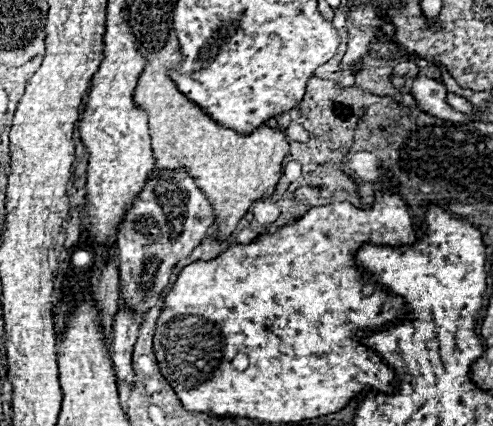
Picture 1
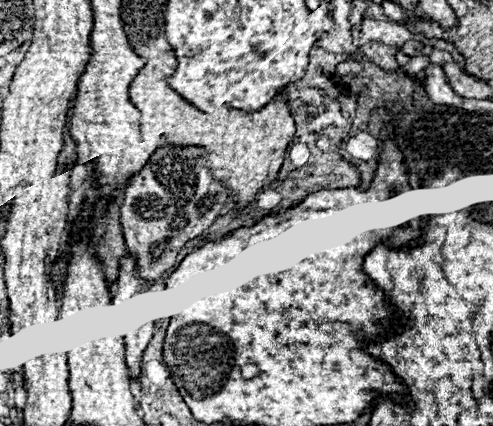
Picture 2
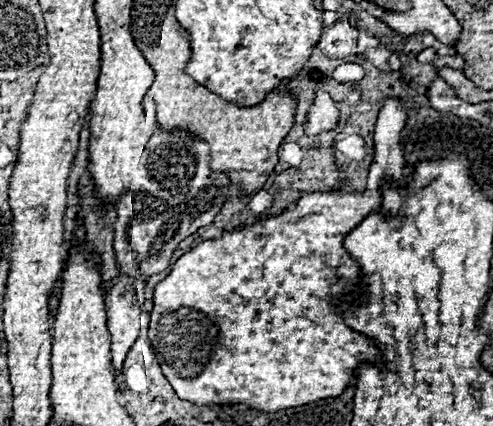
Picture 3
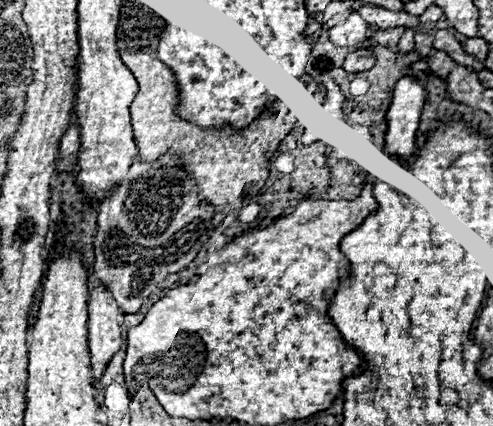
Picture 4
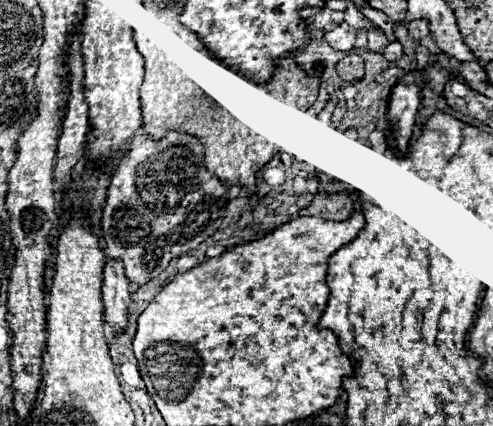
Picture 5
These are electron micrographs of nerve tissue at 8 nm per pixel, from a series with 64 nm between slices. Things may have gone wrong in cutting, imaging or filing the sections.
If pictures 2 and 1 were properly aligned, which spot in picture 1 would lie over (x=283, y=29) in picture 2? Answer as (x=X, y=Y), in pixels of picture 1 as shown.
(x=298, y=39)

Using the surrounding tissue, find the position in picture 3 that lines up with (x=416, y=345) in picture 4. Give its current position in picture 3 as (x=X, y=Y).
(x=423, y=332)

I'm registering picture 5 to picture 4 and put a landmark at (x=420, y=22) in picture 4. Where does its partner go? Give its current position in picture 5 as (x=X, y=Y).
(x=410, y=40)

